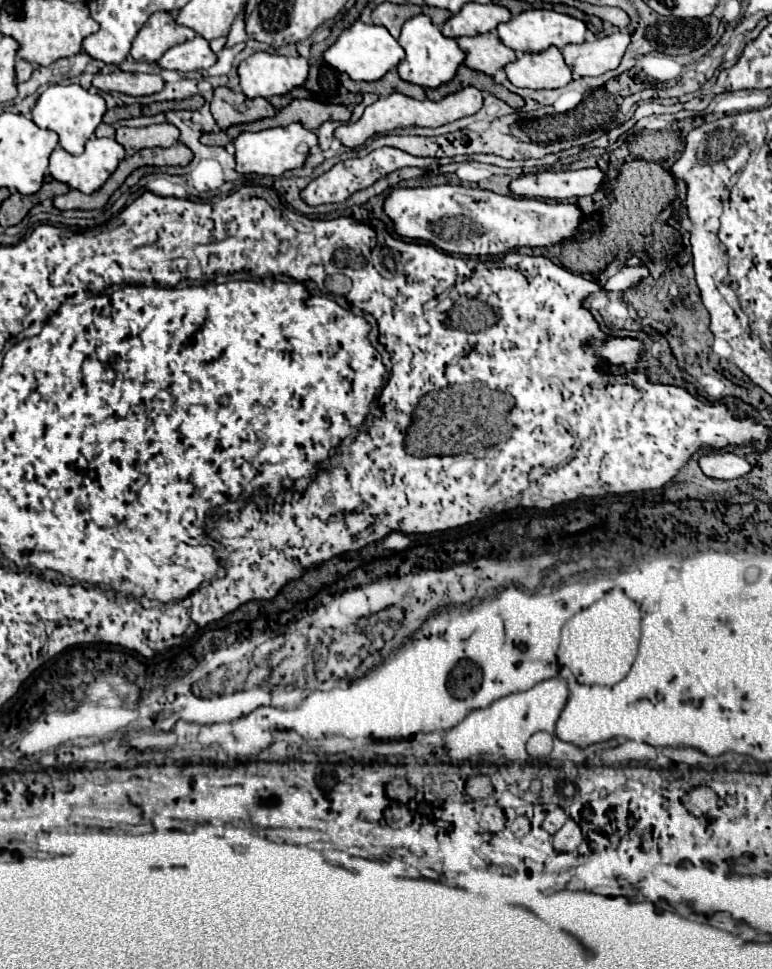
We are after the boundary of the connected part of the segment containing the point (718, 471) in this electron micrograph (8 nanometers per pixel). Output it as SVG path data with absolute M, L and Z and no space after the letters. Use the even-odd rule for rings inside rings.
M730 452L704 454L698 458L698 466L708 478L718 478L718 480L734 480L752 470L752 466L744 458Z

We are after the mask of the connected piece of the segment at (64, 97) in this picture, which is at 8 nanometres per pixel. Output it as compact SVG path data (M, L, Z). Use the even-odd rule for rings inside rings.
M52 84L40 94L40 98L32 110L32 116L34 116L32 120L40 128L54 130L60 136L60 146L66 152L82 154L86 140L94 134L96 126L102 122L104 112L106 112L106 102L98 92L84 90L80 84L64 84L64 86Z

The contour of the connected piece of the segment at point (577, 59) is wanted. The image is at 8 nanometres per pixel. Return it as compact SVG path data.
M614 32L610 36L602 36L592 42L564 46L562 56L574 74L600 76L608 70L618 68L628 44L630 44L628 34Z

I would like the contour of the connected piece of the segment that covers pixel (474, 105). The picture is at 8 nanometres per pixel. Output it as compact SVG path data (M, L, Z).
M466 86L466 88L462 88L462 90L458 90L454 94L444 96L438 102L432 102L432 100L414 100L410 96L394 92L390 96L380 96L374 104L366 106L366 110L364 110L364 114L362 114L362 118L358 122L338 126L334 130L334 136L346 148L358 148L370 136L374 136L376 132L388 132L388 130L394 130L394 128L408 128L408 126L430 126L430 128L436 128L436 126L454 122L458 118L476 114L480 108L482 108L482 92L478 88L474 88L474 86Z

